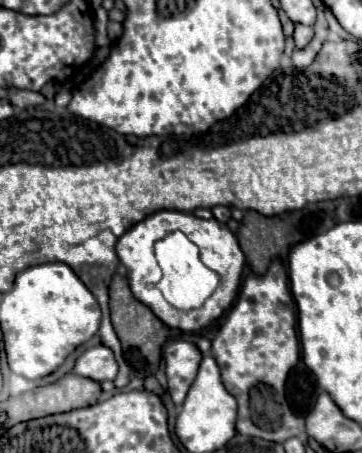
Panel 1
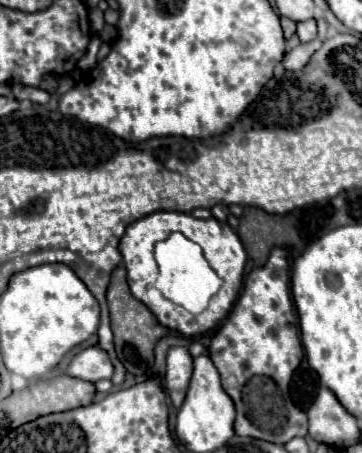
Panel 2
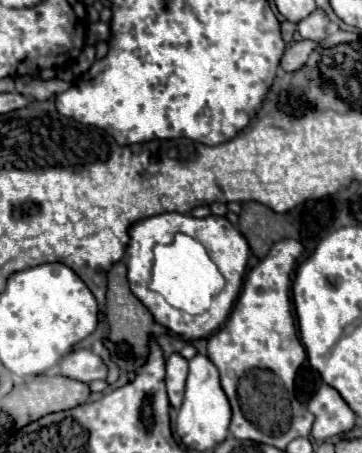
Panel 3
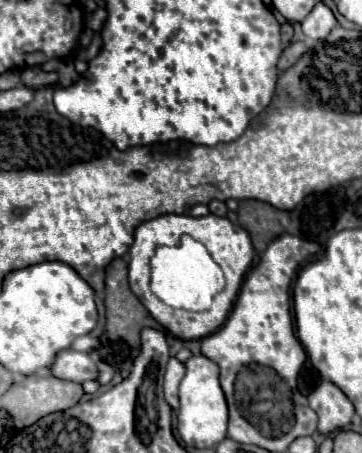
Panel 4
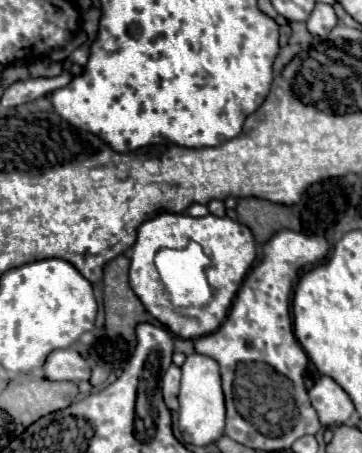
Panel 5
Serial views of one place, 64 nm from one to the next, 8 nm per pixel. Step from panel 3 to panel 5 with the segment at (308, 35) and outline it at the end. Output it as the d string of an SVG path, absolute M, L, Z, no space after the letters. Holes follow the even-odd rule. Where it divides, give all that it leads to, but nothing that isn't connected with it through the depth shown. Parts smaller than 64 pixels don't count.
M318 2L308 18L308 30L316 36L326 36L338 24L338 16L330 4Z

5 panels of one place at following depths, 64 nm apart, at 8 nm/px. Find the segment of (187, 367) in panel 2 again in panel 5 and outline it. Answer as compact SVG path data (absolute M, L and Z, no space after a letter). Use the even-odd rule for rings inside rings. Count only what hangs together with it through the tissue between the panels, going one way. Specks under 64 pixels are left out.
M172 364L172 366L166 370L164 380L162 380L164 402L166 402L168 410L172 410L172 412L178 410L178 390L180 390L180 368Z

